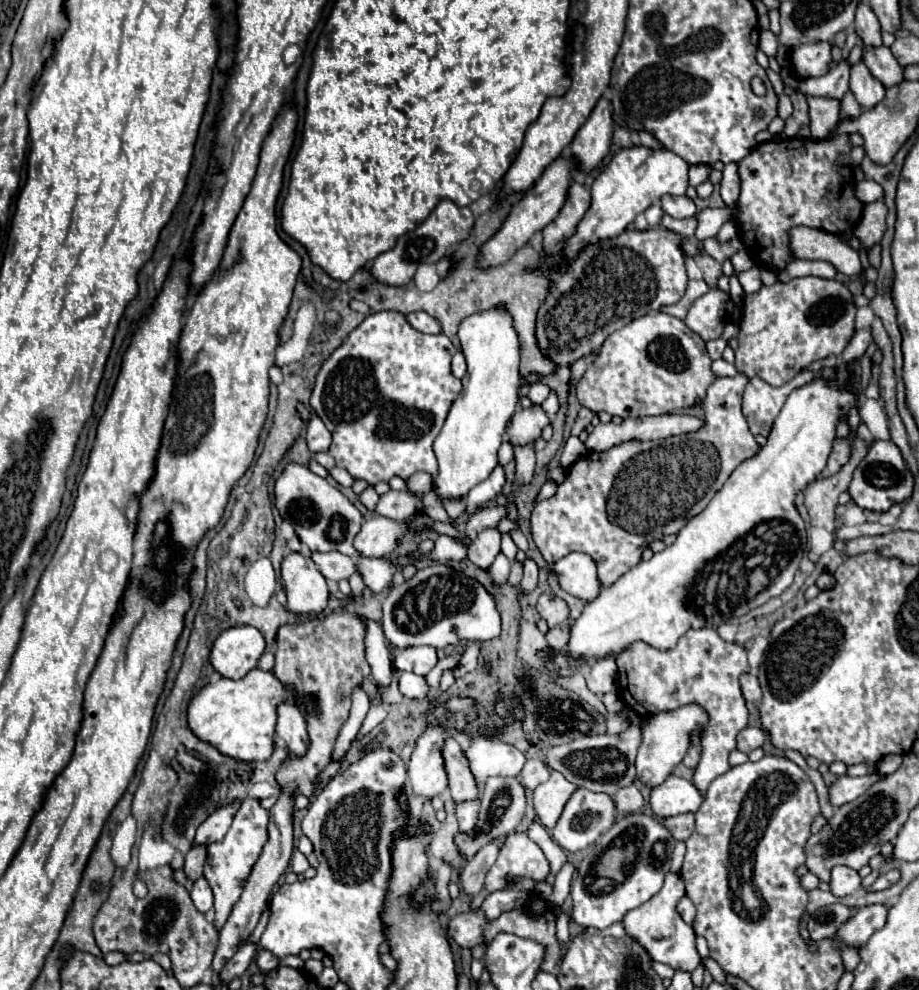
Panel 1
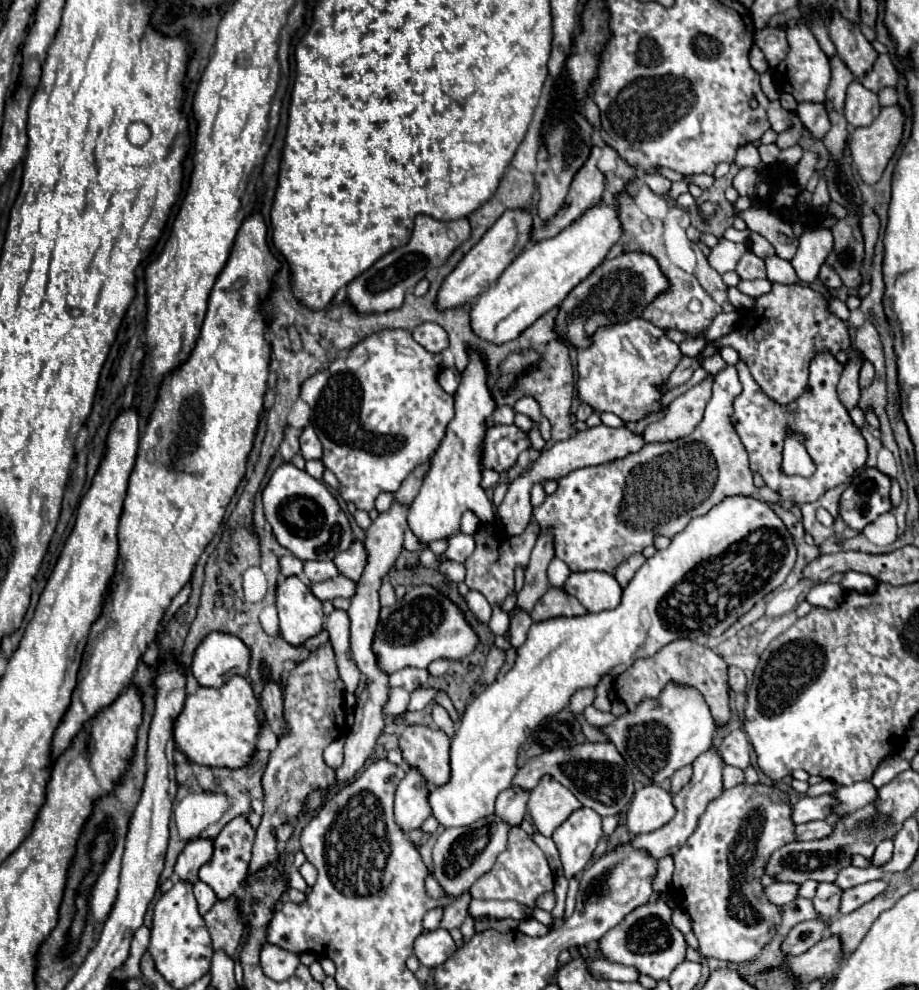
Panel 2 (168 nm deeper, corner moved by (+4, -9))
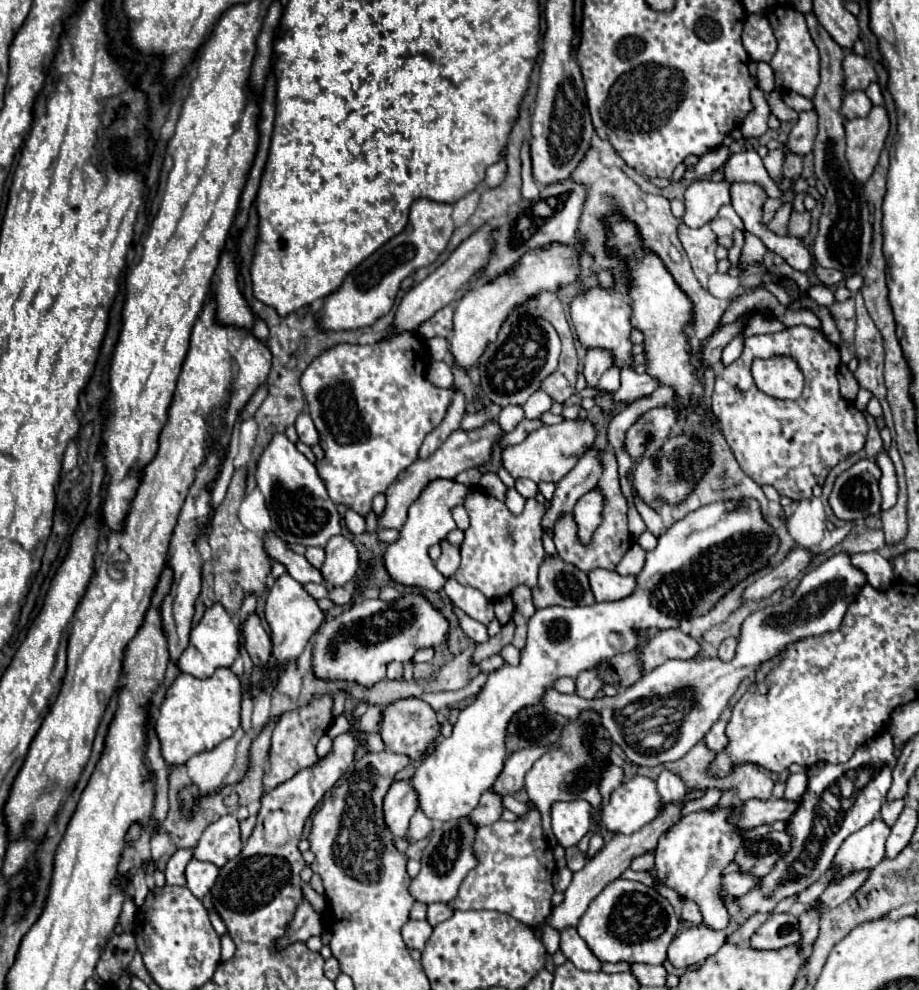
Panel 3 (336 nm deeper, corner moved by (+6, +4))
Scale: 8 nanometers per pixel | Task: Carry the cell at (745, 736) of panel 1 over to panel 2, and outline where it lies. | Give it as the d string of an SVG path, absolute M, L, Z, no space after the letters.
M742 729L730 731L720 743L720 753L726 765L746 769L750 763L750 741L746 733Z

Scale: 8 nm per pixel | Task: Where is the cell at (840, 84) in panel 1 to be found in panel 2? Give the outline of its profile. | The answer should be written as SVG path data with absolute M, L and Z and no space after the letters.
M802 101L796 109L796 113L800 115L804 127L808 131L812 131L816 137L824 137L832 123L830 123L830 117L828 117L828 107L826 103L814 103L814 101Z

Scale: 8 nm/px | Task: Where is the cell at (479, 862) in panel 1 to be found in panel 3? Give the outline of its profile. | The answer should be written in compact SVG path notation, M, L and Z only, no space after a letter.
M430 904L428 912L426 912L426 922L430 926L436 926L436 924L448 920L450 916L452 916L452 910L448 910L446 904Z

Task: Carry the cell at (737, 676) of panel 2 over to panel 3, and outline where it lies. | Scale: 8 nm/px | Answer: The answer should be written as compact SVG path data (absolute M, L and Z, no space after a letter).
M728 636L728 638L722 640L722 644L720 644L720 648L718 648L718 658L724 660L724 662L728 662L728 658L732 658L734 650L736 650L736 638Z

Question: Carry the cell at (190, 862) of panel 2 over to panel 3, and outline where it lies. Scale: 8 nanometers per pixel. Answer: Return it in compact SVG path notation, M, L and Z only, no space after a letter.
M178 850L178 852L170 858L170 862L168 862L166 870L164 870L164 874L166 874L166 884L168 884L168 886L184 886L184 884L186 884L184 868L186 868L186 864L190 862L190 858L192 858L192 850Z

